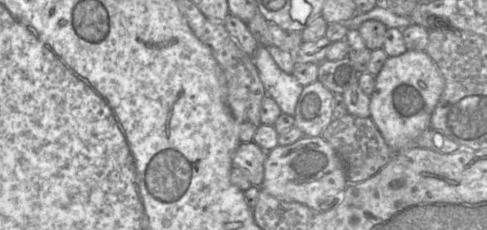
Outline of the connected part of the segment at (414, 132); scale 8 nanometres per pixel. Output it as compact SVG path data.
M407 50L399 56L387 58L370 95L370 117L393 154L418 146L419 136L430 128L432 113L444 87L438 66L425 51Z

